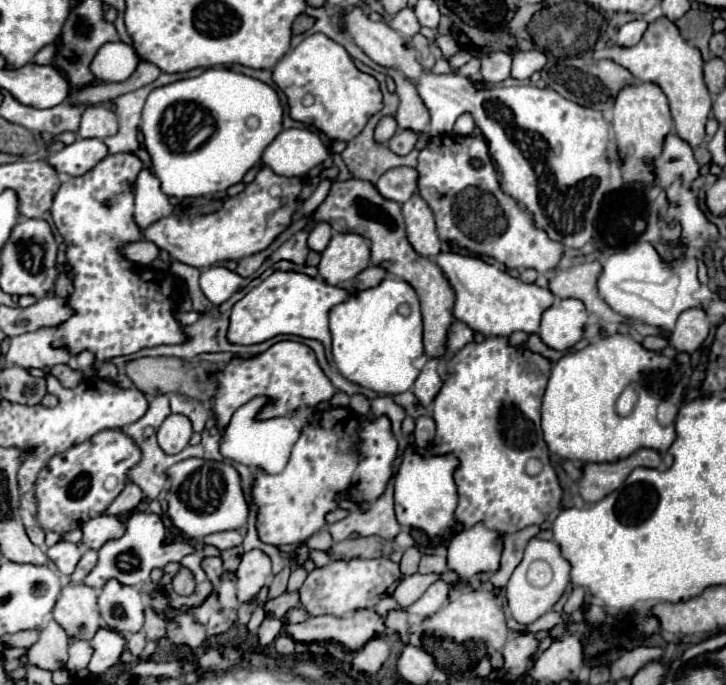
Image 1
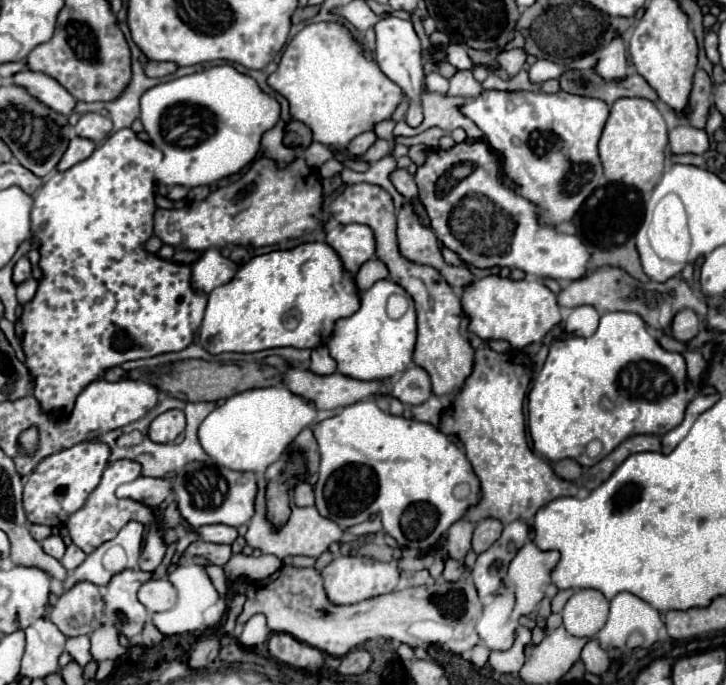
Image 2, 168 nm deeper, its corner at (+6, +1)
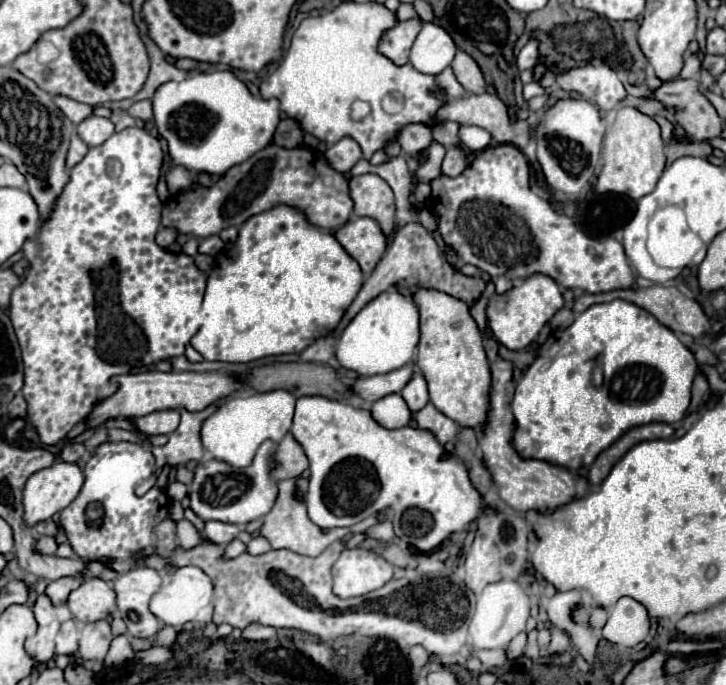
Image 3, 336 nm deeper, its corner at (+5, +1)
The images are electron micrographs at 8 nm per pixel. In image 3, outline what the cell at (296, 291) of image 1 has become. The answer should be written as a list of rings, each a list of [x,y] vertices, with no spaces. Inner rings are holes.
[[[276,205],[248,217],[238,229],[238,239],[216,255],[202,301],[202,327],[190,339],[190,345],[206,361],[226,363],[250,363],[270,355],[300,353],[318,337],[326,337],[336,329],[362,283],[356,259],[344,251],[332,233],[322,233],[300,209]]]

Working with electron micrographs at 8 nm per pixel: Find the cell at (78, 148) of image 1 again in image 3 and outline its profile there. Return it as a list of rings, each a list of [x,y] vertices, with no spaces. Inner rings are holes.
[[[78,135],[72,137],[72,143],[70,143],[70,151],[68,151],[68,159],[66,159],[66,167],[72,169],[76,163],[80,163],[84,159],[84,155],[88,153],[88,147],[86,143],[82,143],[82,139],[78,139]]]

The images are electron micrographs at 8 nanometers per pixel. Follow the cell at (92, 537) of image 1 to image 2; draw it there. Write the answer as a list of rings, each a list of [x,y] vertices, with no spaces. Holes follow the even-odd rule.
[[[115,461],[115,463],[109,463],[109,467],[105,469],[105,475],[101,479],[101,483],[97,485],[97,489],[93,491],[93,495],[89,495],[85,507],[77,513],[71,515],[69,523],[67,523],[67,529],[69,529],[69,535],[73,539],[73,543],[77,547],[81,547],[85,553],[93,553],[99,545],[103,545],[105,541],[113,539],[117,535],[117,531],[121,531],[121,527],[129,521],[141,521],[145,527],[149,523],[153,523],[155,519],[159,519],[159,511],[157,509],[151,509],[143,503],[137,503],[133,499],[117,499],[115,495],[115,489],[121,485],[121,483],[127,483],[131,479],[137,479],[141,473],[141,465],[139,463],[133,463],[133,461]]]

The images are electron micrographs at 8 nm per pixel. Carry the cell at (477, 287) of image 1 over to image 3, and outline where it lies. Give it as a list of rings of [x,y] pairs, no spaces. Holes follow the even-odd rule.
[[[532,275],[524,281],[516,281],[514,291],[508,291],[502,299],[506,301],[506,305],[498,309],[496,303],[490,303],[486,315],[496,339],[512,351],[526,349],[536,339],[540,329],[548,323],[548,319],[564,305],[558,283],[546,275]]]

